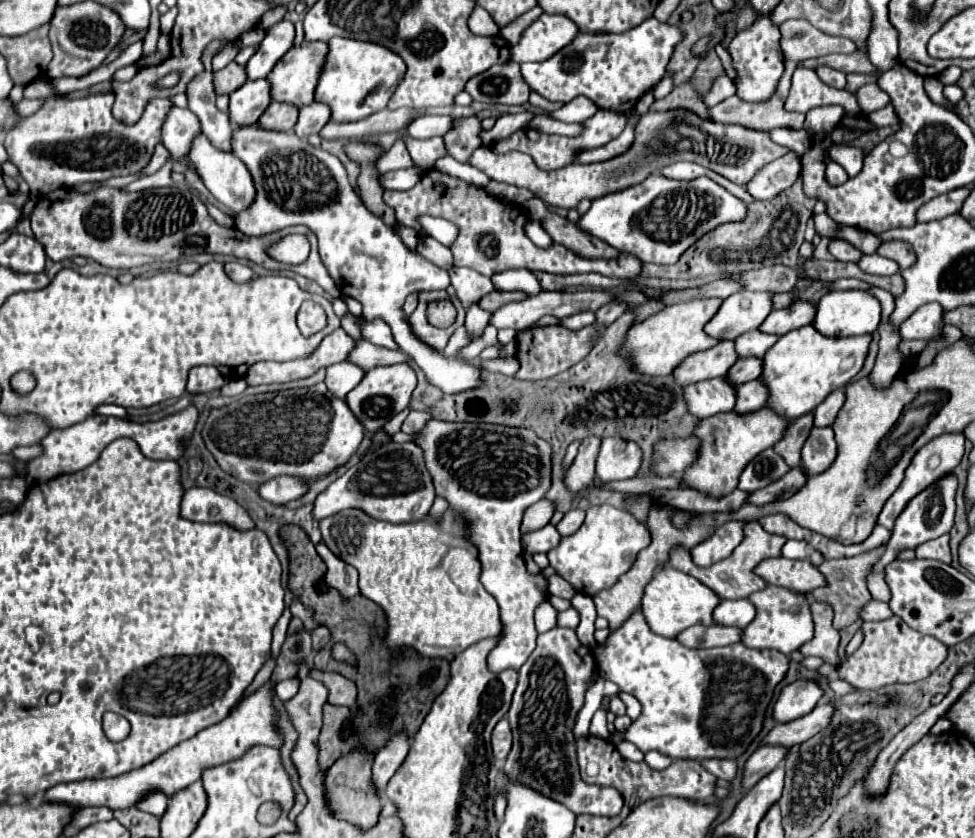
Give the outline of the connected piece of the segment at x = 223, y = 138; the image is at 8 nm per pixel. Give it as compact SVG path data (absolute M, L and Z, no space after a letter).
M202 71L198 73L186 87L186 97L188 97L188 109L198 117L202 125L202 133L214 141L220 149L232 151L230 149L230 119L226 113L218 111L216 107L216 91L212 83L212 73Z

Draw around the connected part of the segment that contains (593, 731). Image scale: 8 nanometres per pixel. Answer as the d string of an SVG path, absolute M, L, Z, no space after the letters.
M598 709L598 711L594 714L590 727L589 734L595 737L599 737L602 739L607 739L609 737L609 731L607 728L607 711L603 709Z

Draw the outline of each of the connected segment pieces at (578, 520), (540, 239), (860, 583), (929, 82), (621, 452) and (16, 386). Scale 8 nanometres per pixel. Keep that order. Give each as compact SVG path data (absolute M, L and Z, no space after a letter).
M572 509L572 511L568 511L568 513L564 515L564 519L556 525L556 529L560 531L562 537L572 535L572 533L578 531L578 527L582 527L584 517L586 517L586 511L584 511L584 509Z
M526 221L526 225L530 225L526 229L526 235L538 245L538 247L547 248L550 246L550 235L544 231L544 227L538 223L538 221Z
M872 549L872 551L866 551L866 553L860 553L852 559L836 559L836 561L824 561L820 565L822 573L826 575L826 581L828 585L822 587L822 589L816 589L812 591L810 595L820 601L820 603L828 603L832 609L834 609L834 627L840 631L844 627L848 627L850 623L854 623L858 619L858 609L870 601L870 591L866 587L866 575L870 571L870 567L880 559L882 555L882 549Z
M924 77L924 89L930 99L948 110L953 112L956 111L955 105L949 102L943 95L943 88L942 82L937 77Z
M606 437L600 445L600 455L596 461L596 475L602 481L622 481L632 479L642 465L642 451L634 441L620 437Z
M20 371L12 377L12 389L18 393L18 395L26 395L30 393L36 387L36 379L30 371Z

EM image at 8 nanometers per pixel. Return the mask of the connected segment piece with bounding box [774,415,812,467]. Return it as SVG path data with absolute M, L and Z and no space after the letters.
M802 415L800 419L790 423L790 429L786 429L782 441L774 445L774 451L786 461L788 467L800 465L800 451L810 435L810 429L812 429L812 415Z

